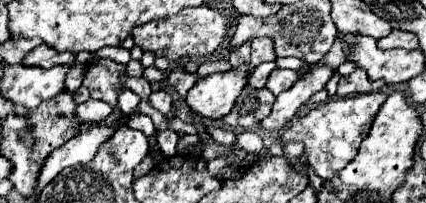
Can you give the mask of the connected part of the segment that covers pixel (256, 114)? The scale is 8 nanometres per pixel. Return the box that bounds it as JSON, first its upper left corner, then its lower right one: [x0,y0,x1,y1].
[222,85,274,129]

